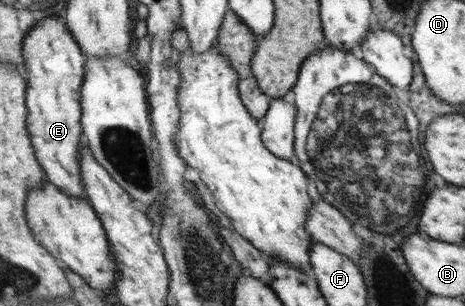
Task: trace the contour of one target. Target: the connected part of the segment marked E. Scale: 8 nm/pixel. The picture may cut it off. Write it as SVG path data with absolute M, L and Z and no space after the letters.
M46 16L40 21L24 41L24 59L29 69L27 105L29 110L29 134L33 139L33 148L37 160L41 164L44 175L50 183L57 185L65 194L76 199L87 199L87 194L81 180L81 167L79 162L79 147L83 141L81 123L82 83L84 83L85 63L87 56L74 39L67 23L58 16Z

